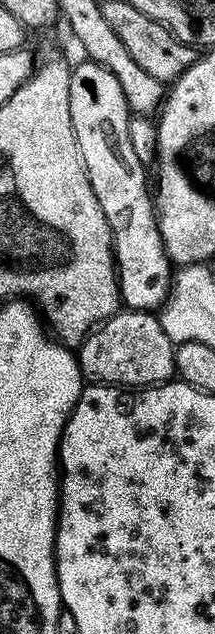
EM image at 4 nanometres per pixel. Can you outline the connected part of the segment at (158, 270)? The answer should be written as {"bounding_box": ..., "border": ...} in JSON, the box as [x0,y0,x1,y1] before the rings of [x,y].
{"bounding_box":[69,62,173,310],"border":[[[82,62],[71,68],[69,82],[69,114],[73,122],[73,130],[77,138],[77,146],[81,150],[81,158],[85,162],[85,170],[89,174],[89,182],[93,186],[93,194],[97,194],[97,202],[101,202],[101,210],[111,227],[111,242],[117,265],[119,278],[119,295],[122,303],[131,310],[155,310],[168,299],[173,283],[173,265],[167,258],[167,251],[159,233],[157,208],[153,196],[147,193],[147,176],[145,166],[133,151],[133,142],[129,142],[129,122],[131,116],[125,94],[121,94],[121,82],[109,74],[99,64]]]}

